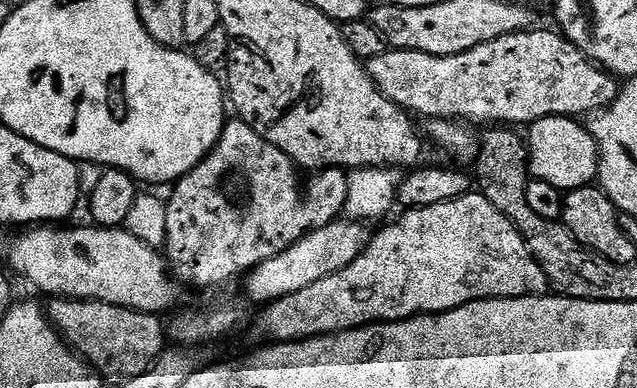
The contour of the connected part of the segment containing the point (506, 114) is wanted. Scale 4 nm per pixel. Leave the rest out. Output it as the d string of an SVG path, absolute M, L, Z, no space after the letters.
M536 30L510 33L457 55L431 55L421 51L389 49L378 57L367 60L368 75L376 82L376 88L390 101L394 101L413 116L425 115L425 120L428 121L463 121L468 125L531 125L555 115L591 116L603 111L616 100L621 89L617 76L597 67L563 34L555 30Z

